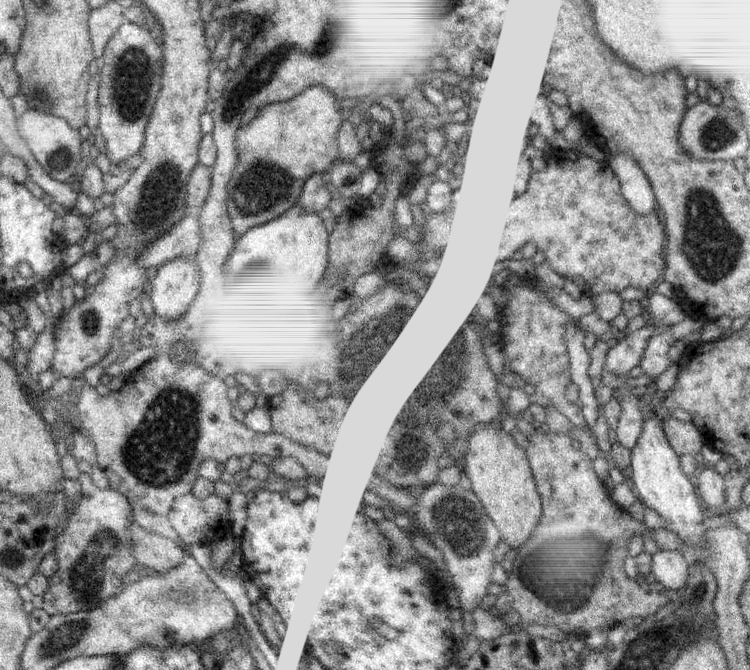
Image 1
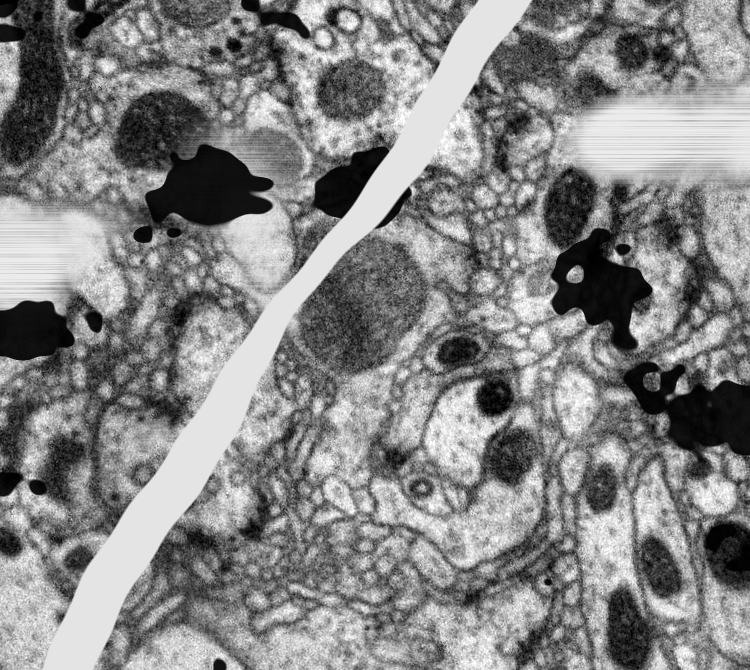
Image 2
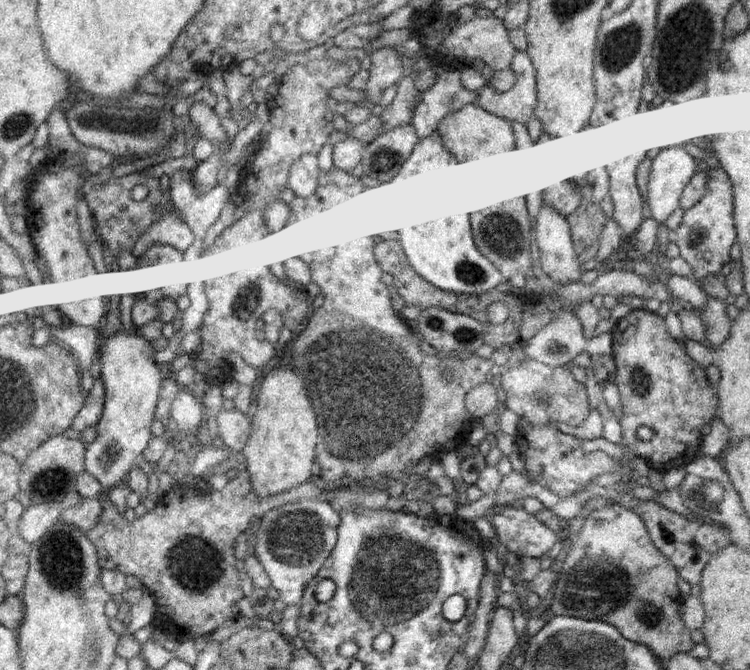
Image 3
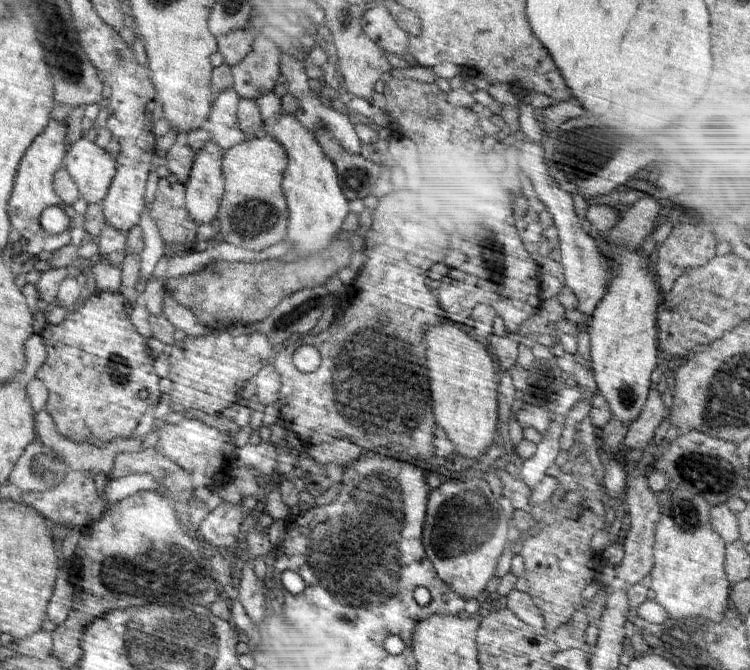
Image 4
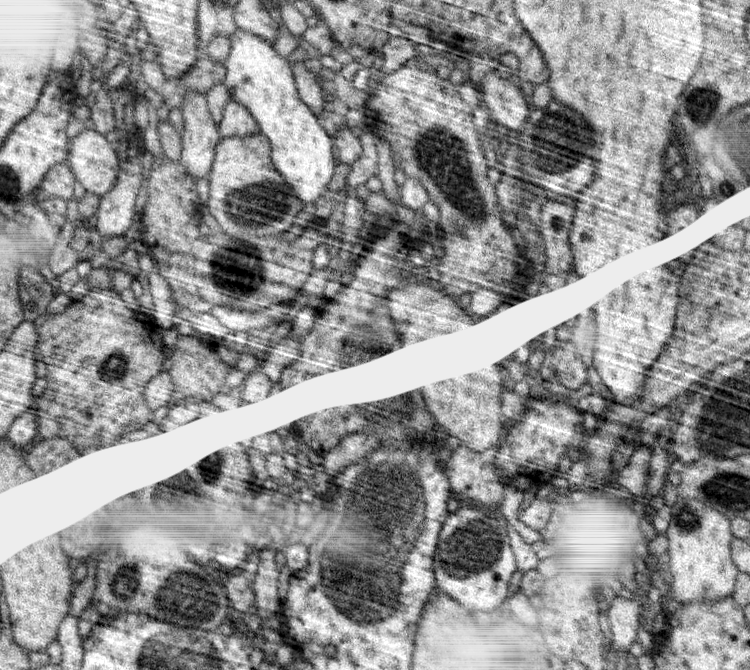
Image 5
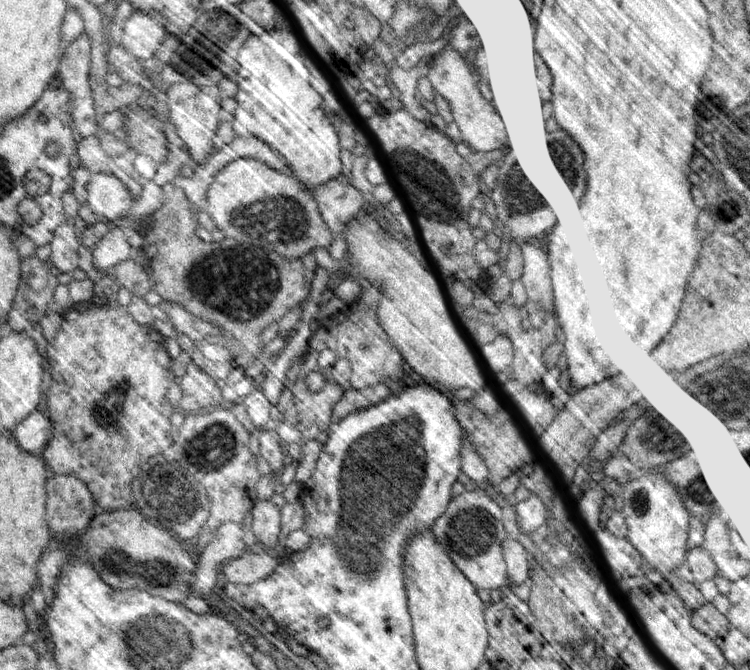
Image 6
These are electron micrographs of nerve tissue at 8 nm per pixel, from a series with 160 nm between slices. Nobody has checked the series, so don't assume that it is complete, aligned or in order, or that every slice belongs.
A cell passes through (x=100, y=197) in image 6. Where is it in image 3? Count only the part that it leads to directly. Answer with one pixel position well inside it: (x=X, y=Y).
(x=671, y=170)

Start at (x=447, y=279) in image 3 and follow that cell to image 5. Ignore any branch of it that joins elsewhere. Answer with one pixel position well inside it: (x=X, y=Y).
(x=259, y=78)

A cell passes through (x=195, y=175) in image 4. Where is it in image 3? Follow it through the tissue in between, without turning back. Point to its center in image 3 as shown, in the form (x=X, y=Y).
(x=557, y=260)

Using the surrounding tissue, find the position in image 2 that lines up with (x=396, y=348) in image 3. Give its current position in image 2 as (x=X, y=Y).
(x=406, y=341)

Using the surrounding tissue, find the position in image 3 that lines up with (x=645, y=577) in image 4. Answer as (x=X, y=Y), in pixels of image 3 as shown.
(x=107, y=591)

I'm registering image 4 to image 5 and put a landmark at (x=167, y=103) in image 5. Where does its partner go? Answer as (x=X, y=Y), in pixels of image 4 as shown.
(x=176, y=122)

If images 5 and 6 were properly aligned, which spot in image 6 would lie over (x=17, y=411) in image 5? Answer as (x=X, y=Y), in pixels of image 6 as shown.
(x=16, y=433)

